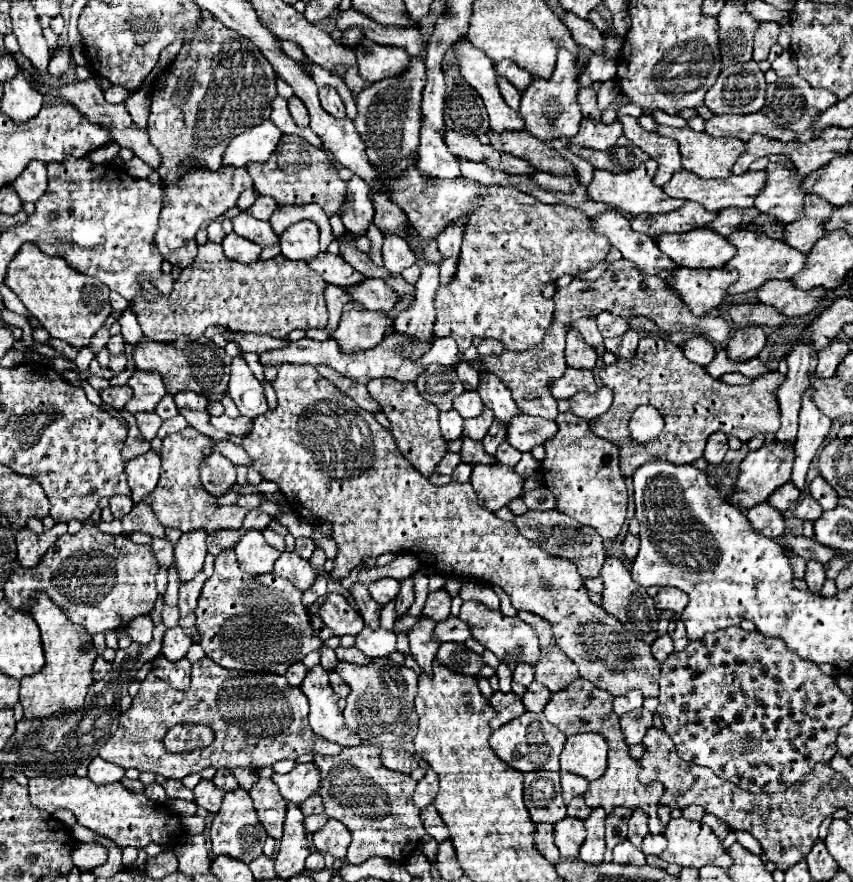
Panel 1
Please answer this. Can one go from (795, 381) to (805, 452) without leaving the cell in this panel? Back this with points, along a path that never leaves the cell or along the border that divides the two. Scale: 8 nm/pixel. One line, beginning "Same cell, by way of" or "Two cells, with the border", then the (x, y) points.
Two cells, with the border (794, 443), (796, 441), (797, 431), (799, 428), (799, 411), (801, 408), (801, 399), (803, 393), (809, 387)

